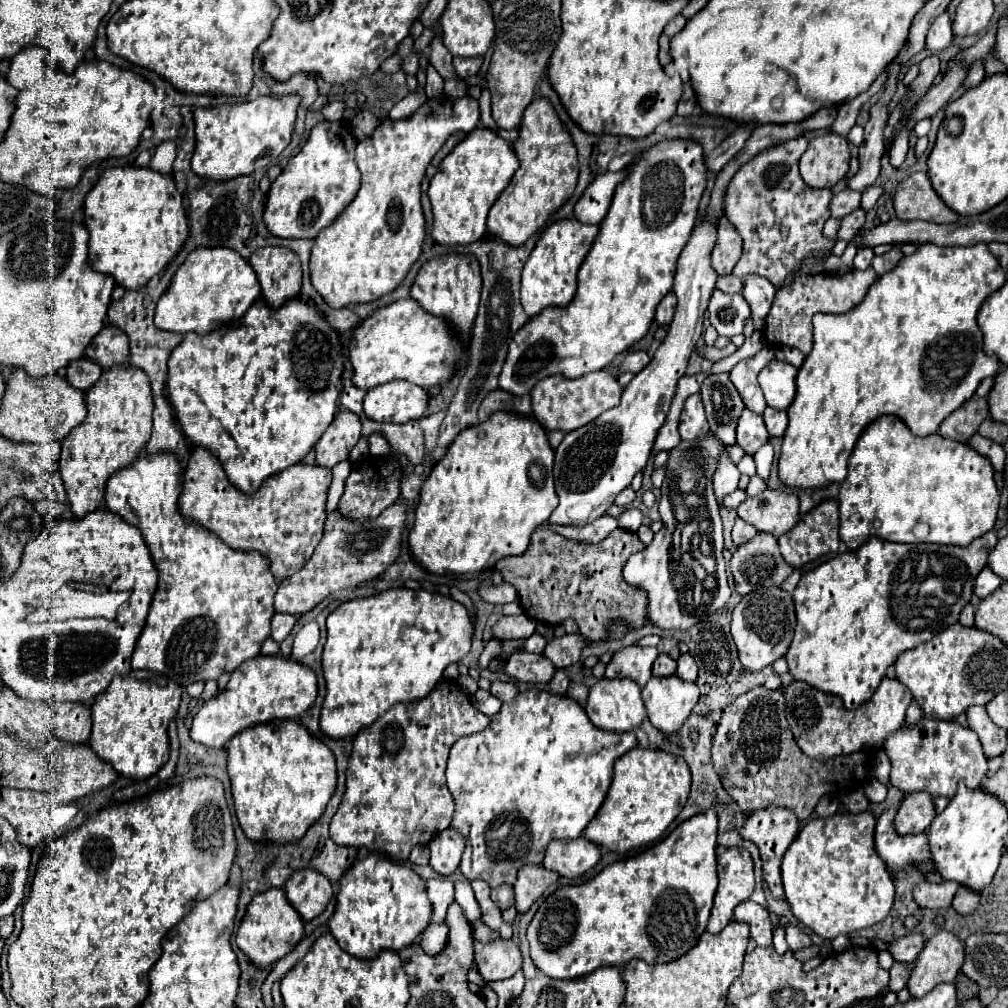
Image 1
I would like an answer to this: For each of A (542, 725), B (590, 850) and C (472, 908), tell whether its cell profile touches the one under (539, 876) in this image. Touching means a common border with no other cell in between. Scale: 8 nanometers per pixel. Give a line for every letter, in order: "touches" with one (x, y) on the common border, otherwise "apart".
A: touches (523, 866)
B: touches (551, 870)
C: apart

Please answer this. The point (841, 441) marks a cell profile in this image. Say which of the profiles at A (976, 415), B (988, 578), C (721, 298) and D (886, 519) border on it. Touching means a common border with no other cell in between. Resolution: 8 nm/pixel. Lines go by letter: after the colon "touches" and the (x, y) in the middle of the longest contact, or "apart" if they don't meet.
A: touches (953, 411)
B: apart
C: apart
D: touches (874, 420)

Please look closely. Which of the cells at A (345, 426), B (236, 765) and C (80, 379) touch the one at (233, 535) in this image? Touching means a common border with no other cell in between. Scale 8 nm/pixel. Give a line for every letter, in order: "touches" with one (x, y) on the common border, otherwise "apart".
A: touches (323, 466)
B: apart
C: apart

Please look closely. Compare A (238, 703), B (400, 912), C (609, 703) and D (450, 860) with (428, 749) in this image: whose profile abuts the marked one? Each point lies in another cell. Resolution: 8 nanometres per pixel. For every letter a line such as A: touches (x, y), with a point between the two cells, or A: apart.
A: apart
B: touches (387, 855)
C: apart
D: touches (437, 834)

